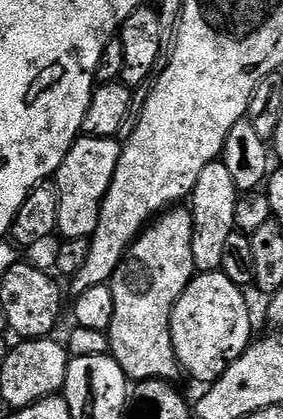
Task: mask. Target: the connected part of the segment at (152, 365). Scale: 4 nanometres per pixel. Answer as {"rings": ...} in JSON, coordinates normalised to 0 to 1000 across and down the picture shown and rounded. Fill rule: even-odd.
{"rings":[[[622,489],[565,511],[505,551],[449,594],[449,611],[403,647],[385,668],[399,699],[399,776],[385,792],[392,833],[385,845],[406,854],[413,871],[449,895],[452,907],[587,905],[615,907],[640,878],[604,802],[604,749],[654,690],[689,663],[696,649],[682,632],[682,518],[657,492]]]}

